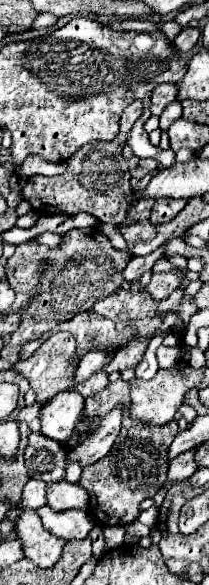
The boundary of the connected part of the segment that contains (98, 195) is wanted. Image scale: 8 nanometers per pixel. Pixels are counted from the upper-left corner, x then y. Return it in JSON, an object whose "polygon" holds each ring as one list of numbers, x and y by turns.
{"polygon":[[133,101,120,118,121,137,113,141,93,141,89,145,83,145,73,157,69,157,65,173,55,177,45,177,45,175,29,177,23,189,23,199,31,203,37,215,51,215,51,213,75,215,79,211,85,211,103,223,111,223,111,225,123,223,131,207,131,201,129,201,131,175,129,175,129,167,121,157,121,149,125,145,125,137,128,136,142,112,142,101]]}

